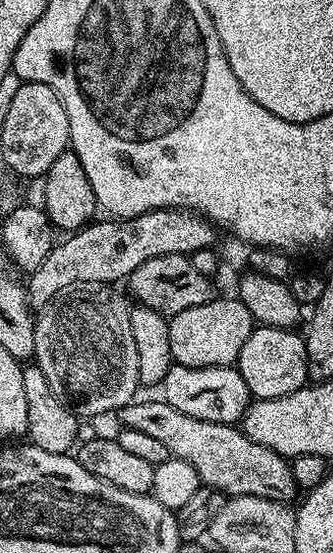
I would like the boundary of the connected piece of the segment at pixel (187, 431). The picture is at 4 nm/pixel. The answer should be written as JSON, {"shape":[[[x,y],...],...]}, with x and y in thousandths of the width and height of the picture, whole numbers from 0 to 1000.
{"shape":[[[489,723],[396,725],[351,743],[348,756],[366,761],[363,769],[375,774],[408,774],[408,781],[432,781],[441,788],[483,796],[505,810],[511,826],[577,839],[610,879],[628,879],[634,886],[661,886],[682,897],[793,897],[805,904],[862,911],[886,906],[889,881],[871,835],[817,817],[817,810],[793,810],[793,803],[745,796],[745,788],[712,769],[676,770],[628,765],[625,759],[589,759]]]}

